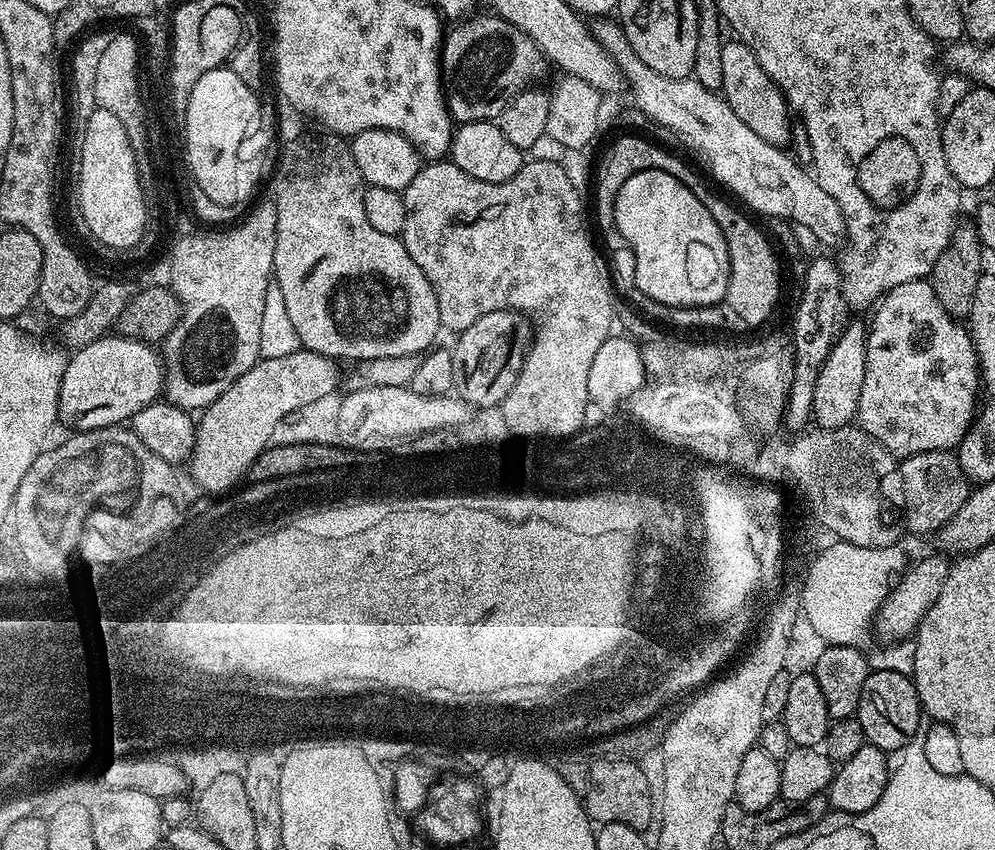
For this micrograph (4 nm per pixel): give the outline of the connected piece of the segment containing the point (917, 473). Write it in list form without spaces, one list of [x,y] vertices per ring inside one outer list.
[[[952,450],[939,452],[919,452],[903,457],[899,461],[900,473],[904,479],[904,518],[905,525],[916,536],[928,536],[939,533],[950,518],[966,502],[970,483],[960,469],[957,453]]]

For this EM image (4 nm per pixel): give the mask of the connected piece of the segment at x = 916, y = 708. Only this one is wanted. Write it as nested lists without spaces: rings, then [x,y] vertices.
[[[892,668],[869,671],[855,715],[855,719],[860,721],[867,743],[881,748],[886,754],[899,753],[911,740],[917,739],[921,731],[920,716],[922,717],[920,699],[911,675],[904,673],[903,676]]]

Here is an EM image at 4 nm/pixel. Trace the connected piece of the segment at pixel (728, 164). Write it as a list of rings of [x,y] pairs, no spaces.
[[[596,18],[591,21],[590,27],[596,41],[612,55],[623,72],[627,87],[632,87],[635,107],[640,108],[653,125],[661,124],[688,140],[689,146],[701,152],[705,162],[712,167],[713,178],[725,184],[737,196],[737,201],[745,200],[753,213],[761,212],[766,218],[787,218],[793,225],[801,224],[828,248],[839,249],[847,241],[846,218],[838,202],[822,190],[815,175],[807,167],[804,169],[802,165],[795,164],[784,153],[783,147],[758,138],[758,134],[754,134],[754,130],[750,130],[750,126],[734,114],[720,92],[706,90],[706,86],[699,84],[695,78],[666,78],[658,74],[658,70],[650,70],[650,66],[634,54],[624,29],[615,19]]]

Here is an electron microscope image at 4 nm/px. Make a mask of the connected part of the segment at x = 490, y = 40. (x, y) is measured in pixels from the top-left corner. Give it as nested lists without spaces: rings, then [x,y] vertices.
[[[495,14],[480,15],[449,27],[440,49],[440,79],[444,85],[448,115],[457,125],[495,121],[503,114],[504,108],[535,81],[532,79],[546,65],[540,48],[518,30],[518,26]]]

